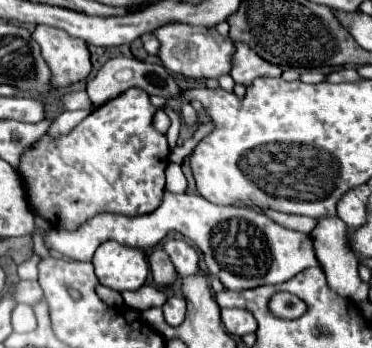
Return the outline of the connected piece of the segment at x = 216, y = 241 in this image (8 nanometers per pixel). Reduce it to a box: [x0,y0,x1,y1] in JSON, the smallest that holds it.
[43,191,317,291]

